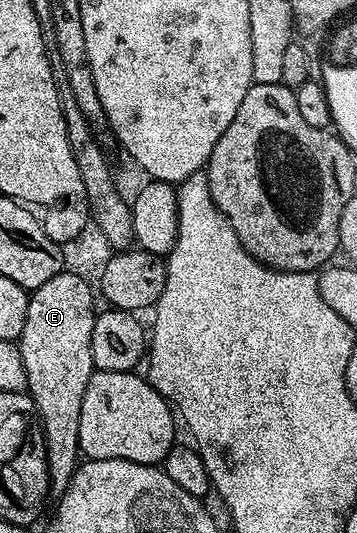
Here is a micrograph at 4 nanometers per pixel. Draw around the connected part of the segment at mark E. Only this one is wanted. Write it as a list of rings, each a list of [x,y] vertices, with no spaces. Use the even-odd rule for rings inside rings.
[[[63,270],[59,275],[50,277],[46,285],[28,296],[28,312],[26,325],[22,325],[22,333],[18,346],[22,353],[22,365],[26,365],[28,385],[27,394],[36,402],[36,414],[44,429],[44,444],[48,454],[48,481],[53,496],[63,495],[76,472],[80,454],[80,438],[78,437],[78,421],[82,417],[82,397],[86,393],[86,385],[92,372],[92,334],[98,314],[98,307],[92,304],[94,287],[89,280],[78,277],[73,271]]]

